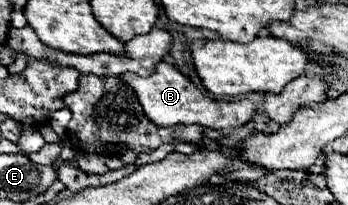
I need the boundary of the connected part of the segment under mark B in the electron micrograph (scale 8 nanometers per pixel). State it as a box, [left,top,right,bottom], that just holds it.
[119,62,255,130]

